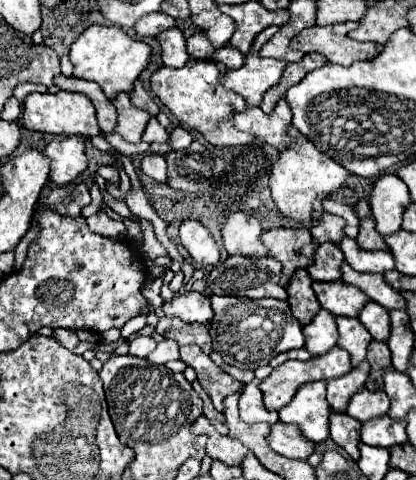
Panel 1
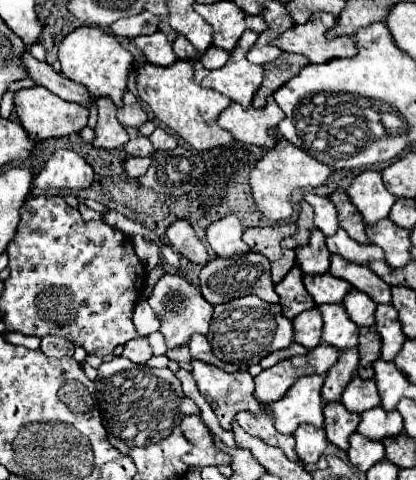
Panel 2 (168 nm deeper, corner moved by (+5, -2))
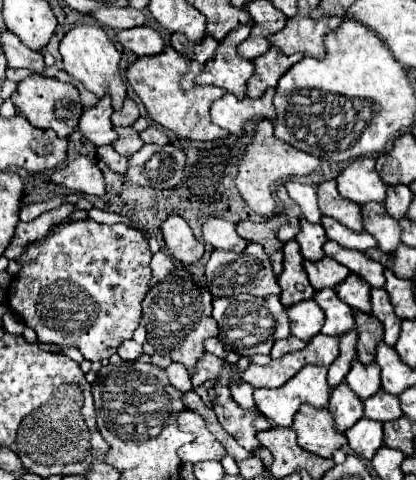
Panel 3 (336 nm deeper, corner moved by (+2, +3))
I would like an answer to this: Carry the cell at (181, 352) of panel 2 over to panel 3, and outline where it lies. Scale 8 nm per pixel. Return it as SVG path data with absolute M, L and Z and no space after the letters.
M206 354L206 356L198 362L198 372L196 372L194 378L192 378L192 386L198 388L198 386L202 386L206 380L214 380L214 382L216 382L218 376L220 376L220 372L222 372L222 366L224 366L224 360Z

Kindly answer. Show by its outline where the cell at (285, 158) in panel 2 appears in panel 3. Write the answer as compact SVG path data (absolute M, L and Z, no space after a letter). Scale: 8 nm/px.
M260 120L256 124L252 142L248 144L248 148L246 148L246 152L242 156L242 162L238 166L238 176L236 176L234 184L236 184L242 200L246 202L246 206L250 210L254 210L260 216L272 216L274 210L276 210L274 200L270 196L272 194L272 190L270 190L272 184L276 184L282 178L290 178L290 176L306 176L318 164L320 164L320 160L316 156L300 152L300 150L292 148L290 144L286 144L282 140L276 140L272 122L270 120Z

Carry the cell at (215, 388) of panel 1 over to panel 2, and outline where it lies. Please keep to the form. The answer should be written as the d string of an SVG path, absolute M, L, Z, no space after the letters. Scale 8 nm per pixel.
M193 359L193 377L201 395L215 411L223 429L231 429L231 421L237 411L259 411L261 405L253 397L253 377L249 373L225 373L203 361Z

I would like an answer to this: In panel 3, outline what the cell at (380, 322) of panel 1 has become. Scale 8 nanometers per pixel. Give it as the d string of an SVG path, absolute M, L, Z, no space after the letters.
M348 274L348 278L334 290L340 296L340 300L344 300L350 308L370 312L370 284L358 274Z

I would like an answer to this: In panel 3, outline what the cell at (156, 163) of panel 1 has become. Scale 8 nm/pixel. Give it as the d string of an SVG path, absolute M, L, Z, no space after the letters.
M100 146L100 148L96 148L96 152L98 152L100 158L104 158L104 162L106 162L114 172L118 172L118 174L124 174L124 172L126 172L126 168L128 168L128 158L126 158L126 156L120 156L112 146Z

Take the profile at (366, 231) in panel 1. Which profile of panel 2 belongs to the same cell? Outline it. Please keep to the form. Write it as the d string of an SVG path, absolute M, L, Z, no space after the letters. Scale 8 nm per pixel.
M339 189L339 191L331 193L329 199L335 203L335 207L337 207L337 211L339 211L339 225L347 231L347 235L349 235L353 241L357 241L357 243L369 243L369 239L367 239L367 235L365 235L363 217L361 217L361 213L355 209L355 205L349 201L347 193L345 193L343 189Z

